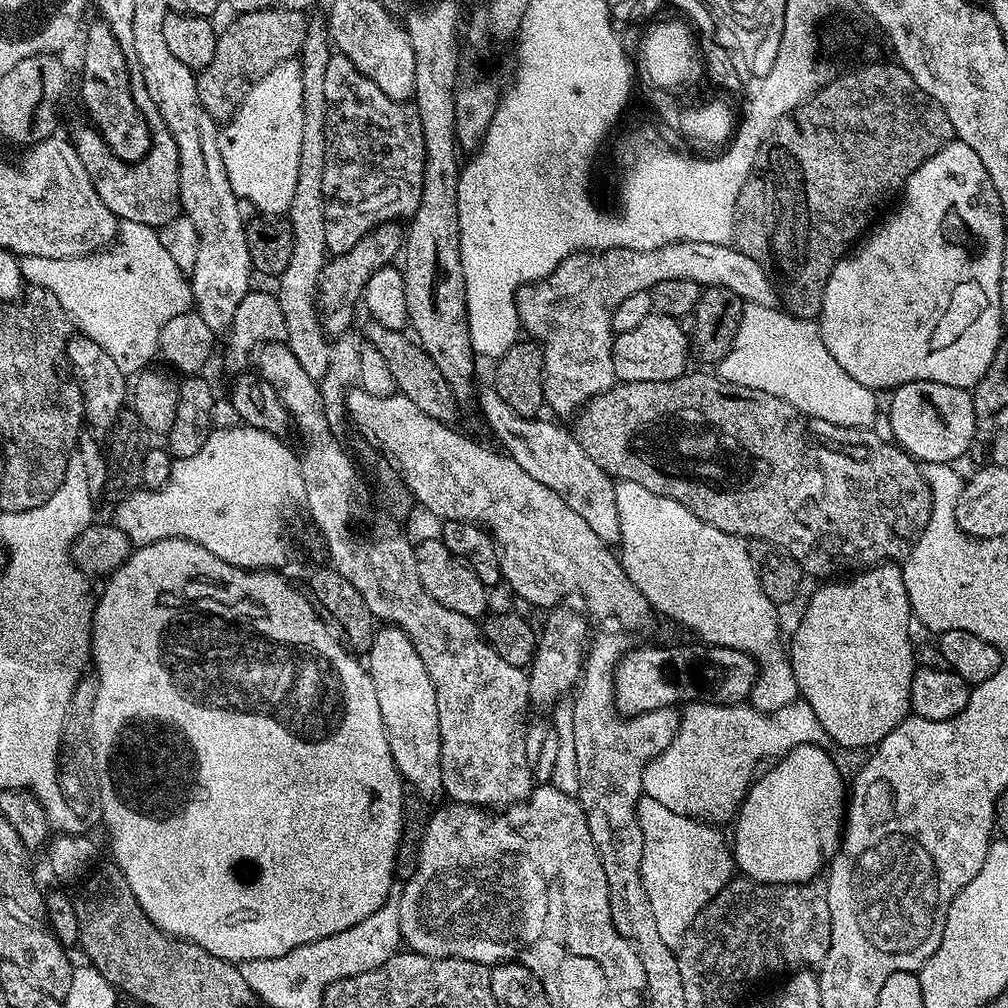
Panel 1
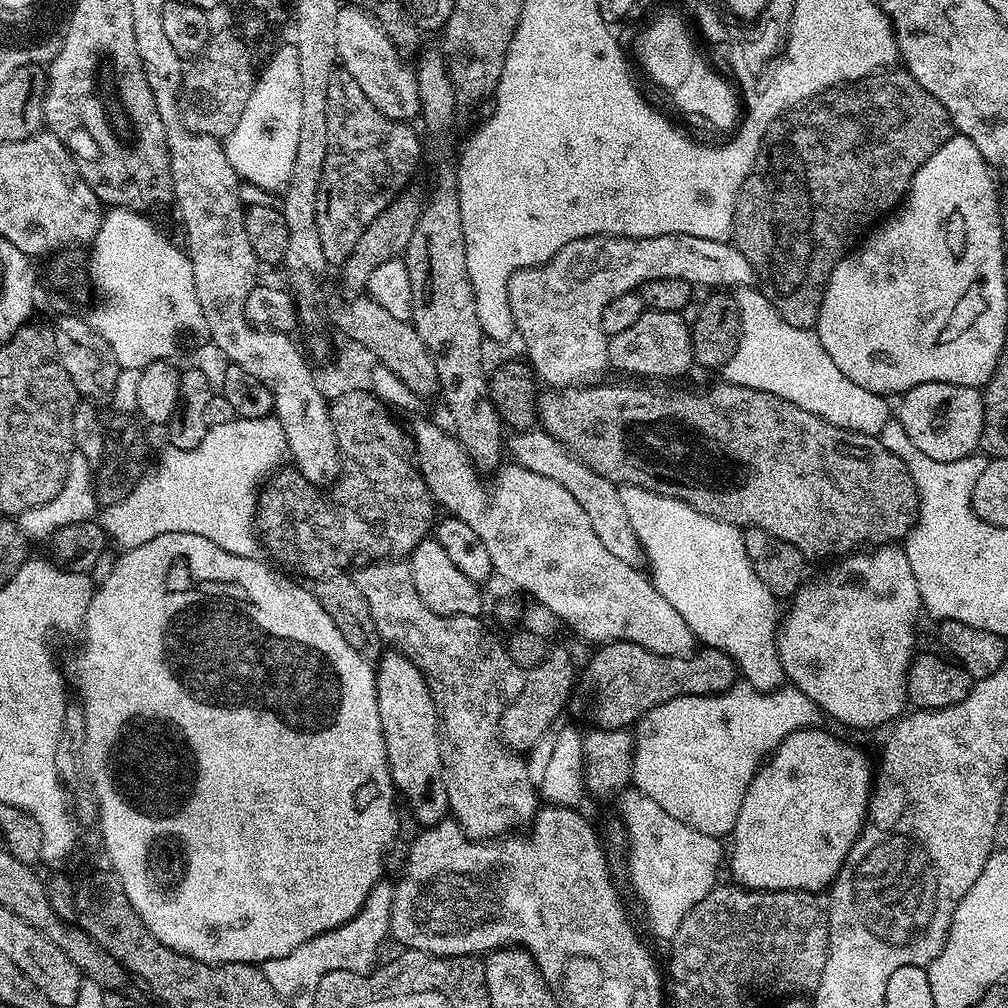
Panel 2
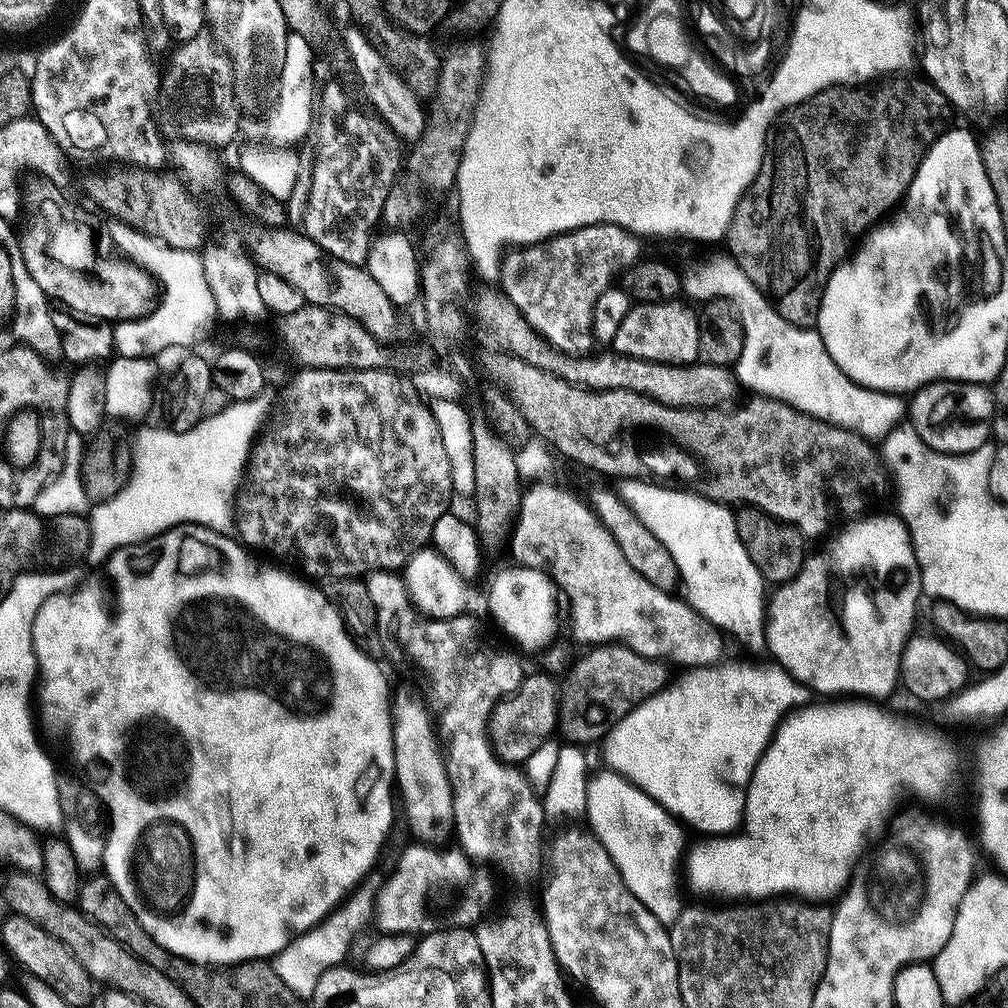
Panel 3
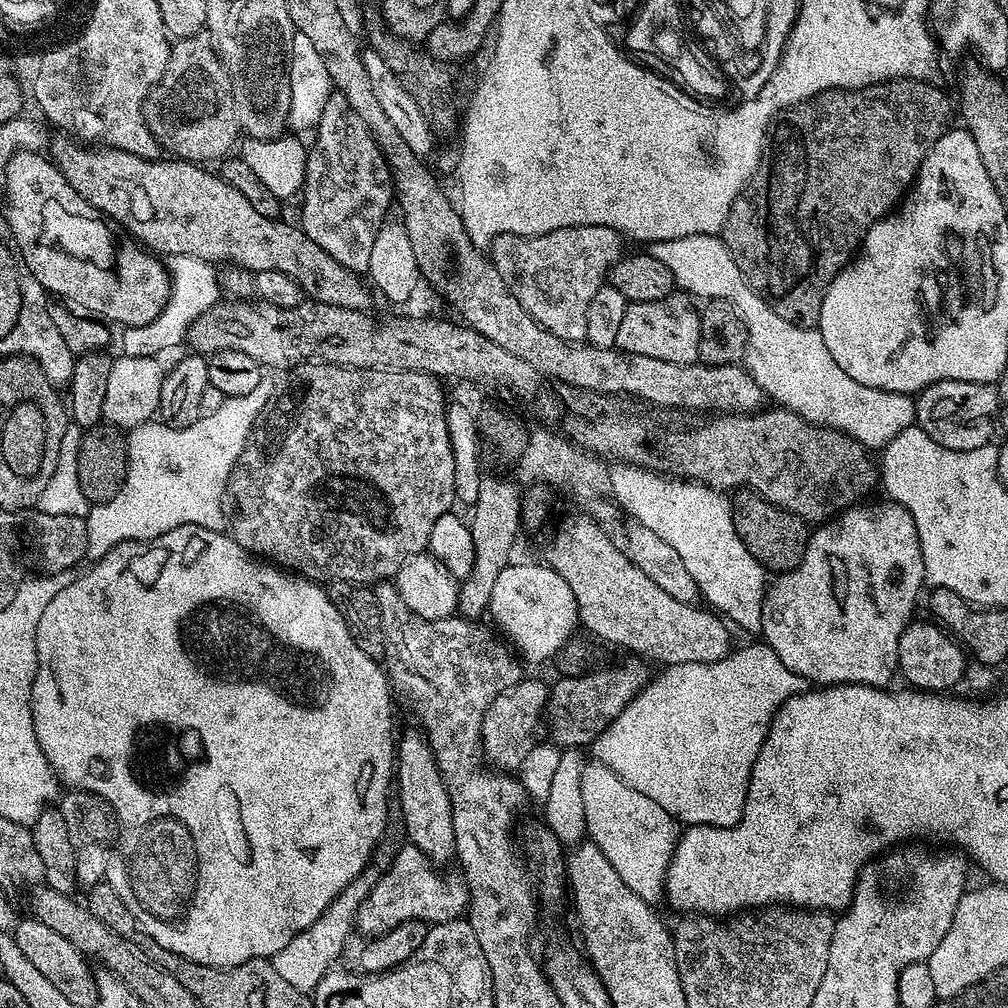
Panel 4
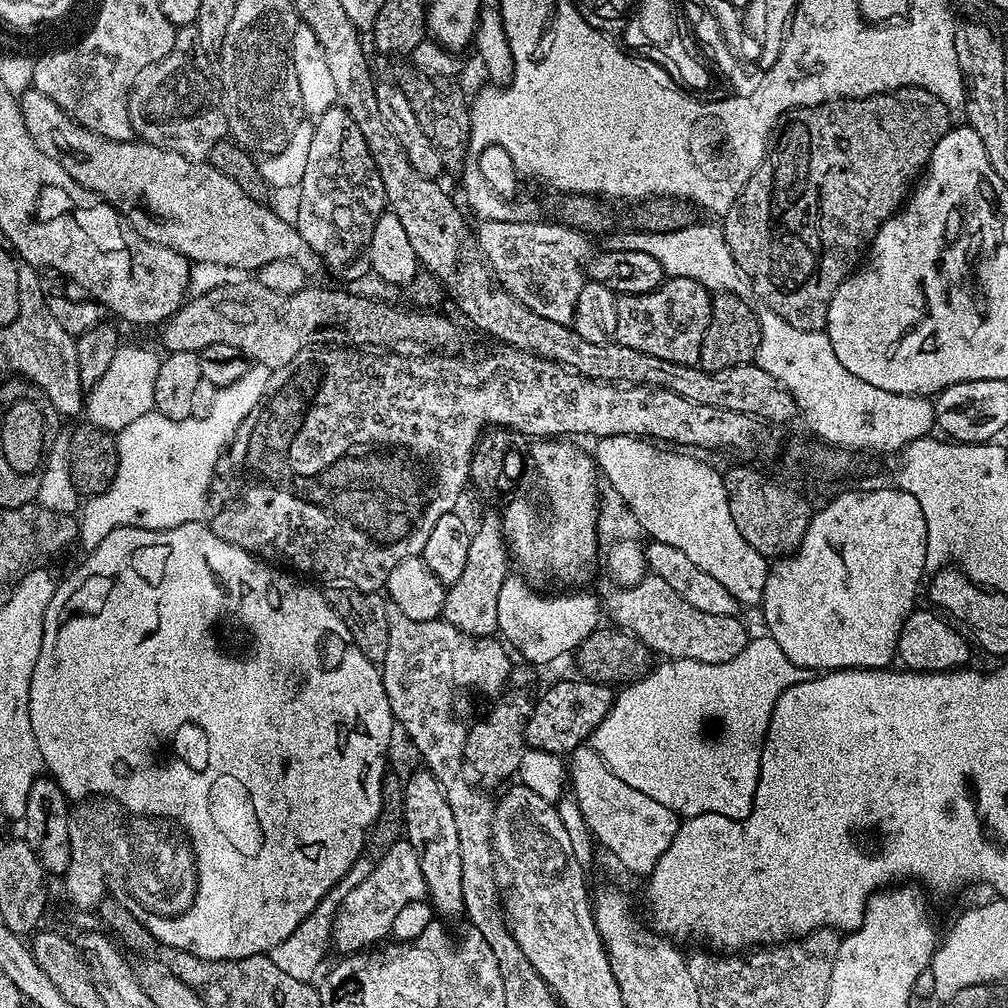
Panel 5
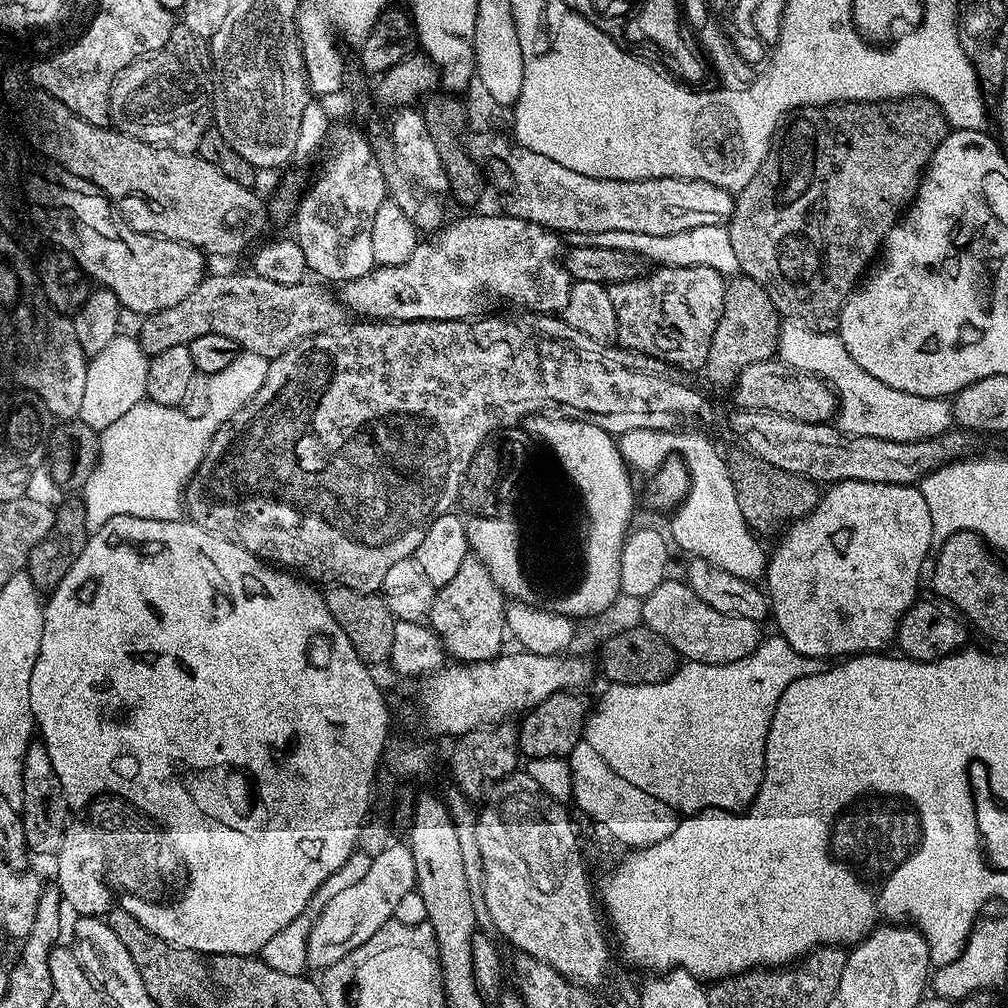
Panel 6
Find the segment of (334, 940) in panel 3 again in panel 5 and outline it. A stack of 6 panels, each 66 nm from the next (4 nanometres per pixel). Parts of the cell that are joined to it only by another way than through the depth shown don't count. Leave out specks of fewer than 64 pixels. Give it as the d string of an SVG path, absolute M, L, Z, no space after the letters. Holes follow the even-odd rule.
M368 854L360 855L354 862L354 866L350 866L350 870L346 870L343 878L321 898L318 906L314 906L314 910L310 910L310 914L300 923L298 930L294 930L294 934L290 934L290 938L278 942L278 946L272 948L270 955L274 966L278 966L278 970L290 974L290 978L306 981L313 979L312 975L319 970L324 955L330 952L332 923L346 898L346 894L350 894L350 890L354 890L354 886L362 886L362 882L366 882L366 878L370 878L373 863L373 857L368 857Z

